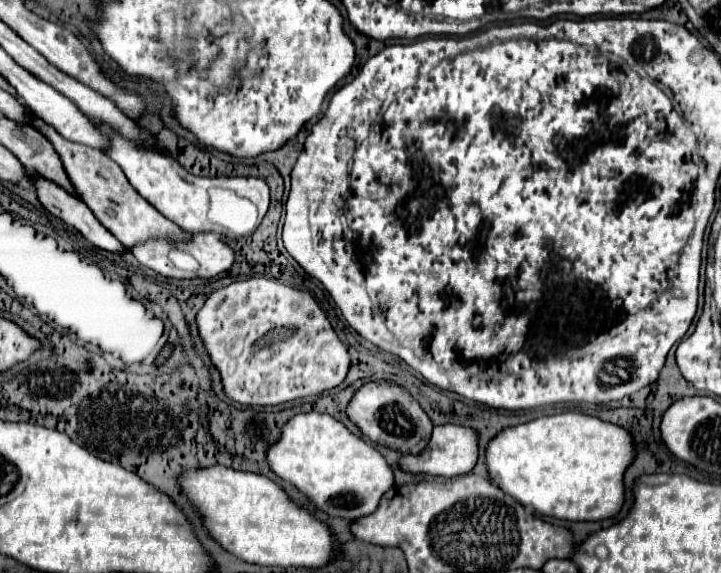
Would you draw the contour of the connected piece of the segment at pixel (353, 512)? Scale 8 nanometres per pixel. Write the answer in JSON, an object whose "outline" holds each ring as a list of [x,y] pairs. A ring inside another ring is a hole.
{"outline":[[[301,413],[283,427],[281,439],[269,449],[271,469],[293,483],[321,511],[333,517],[359,519],[375,513],[381,497],[393,487],[393,467],[379,449],[327,413]]]}

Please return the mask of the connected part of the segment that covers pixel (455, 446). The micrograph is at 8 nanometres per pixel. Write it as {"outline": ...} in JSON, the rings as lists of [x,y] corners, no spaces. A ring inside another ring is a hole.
{"outline":[[[441,425],[441,427],[435,427],[429,447],[421,455],[405,455],[401,459],[401,467],[411,473],[457,477],[457,475],[469,473],[475,467],[477,455],[479,455],[479,433],[475,429],[461,427],[461,425]]]}

